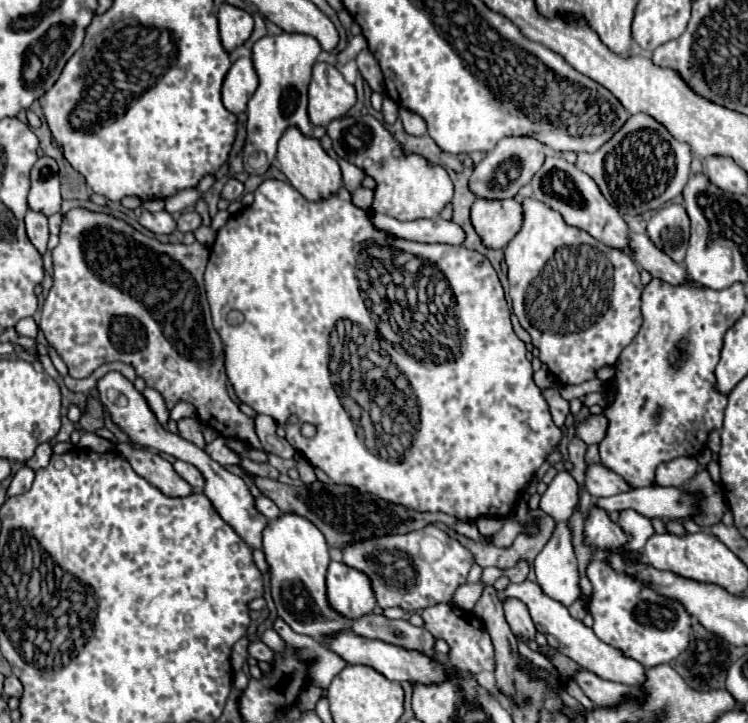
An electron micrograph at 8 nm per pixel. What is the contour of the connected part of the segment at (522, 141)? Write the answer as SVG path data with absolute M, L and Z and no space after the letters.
M507 136L473 168L469 188L481 198L513 198L523 184L531 182L535 172L545 162L545 156L545 144L533 136Z

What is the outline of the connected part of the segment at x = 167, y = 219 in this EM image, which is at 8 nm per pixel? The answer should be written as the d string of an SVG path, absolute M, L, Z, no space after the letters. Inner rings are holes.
M143 210L139 222L147 230L151 230L153 234L171 234L175 230L175 220L165 210L163 212L147 212L147 210Z

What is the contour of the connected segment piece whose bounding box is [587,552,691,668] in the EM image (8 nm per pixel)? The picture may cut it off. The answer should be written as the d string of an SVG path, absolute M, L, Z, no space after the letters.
M605 552L593 554L593 560L587 566L587 578L593 584L593 596L589 602L589 610L595 620L593 630L603 642L623 650L645 668L671 662L687 648L691 636L691 616L679 602L665 600L665 596L655 594L641 582L609 568Z

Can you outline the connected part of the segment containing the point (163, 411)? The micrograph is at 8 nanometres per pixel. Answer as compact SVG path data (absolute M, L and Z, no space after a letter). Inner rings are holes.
M145 388L145 390L143 390L143 396L145 396L145 400L147 400L151 412L155 414L157 422L159 422L161 426L165 426L167 420L169 420L169 410L167 410L167 406L165 406L161 394L159 394L157 390L153 390L153 388Z

